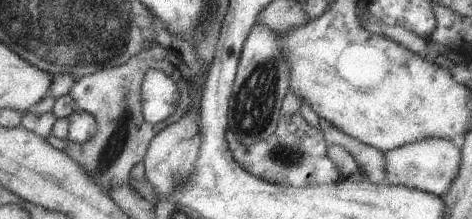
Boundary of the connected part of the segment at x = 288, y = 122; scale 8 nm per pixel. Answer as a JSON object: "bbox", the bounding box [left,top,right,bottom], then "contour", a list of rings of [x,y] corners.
{"bbox":[225,113,340,187],"contour":[[[300,113],[296,115],[282,114],[274,134],[271,134],[265,141],[244,146],[237,141],[235,134],[230,129],[226,130],[225,139],[236,162],[250,174],[266,179],[268,182],[284,187],[288,185],[305,187],[307,184],[334,184],[340,178],[339,168],[328,156],[328,144],[323,132],[310,126]]]}

